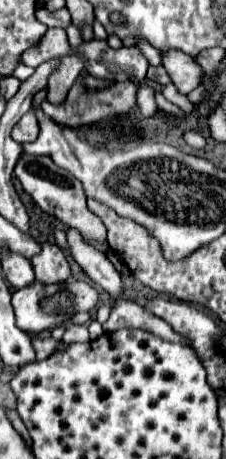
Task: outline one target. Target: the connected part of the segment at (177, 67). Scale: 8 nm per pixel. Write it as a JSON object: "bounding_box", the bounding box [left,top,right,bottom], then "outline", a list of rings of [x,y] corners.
{"bounding_box":[162,50,204,94],"outline":[[[170,50],[170,52],[164,52],[162,62],[180,94],[188,94],[190,90],[198,88],[204,70],[196,62],[196,58],[192,58],[190,54],[184,54],[180,50]]]}

